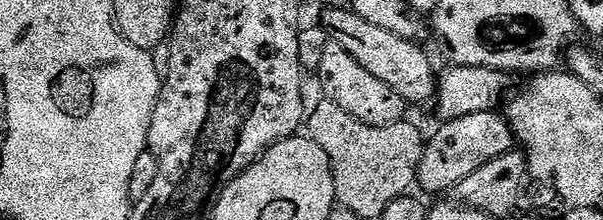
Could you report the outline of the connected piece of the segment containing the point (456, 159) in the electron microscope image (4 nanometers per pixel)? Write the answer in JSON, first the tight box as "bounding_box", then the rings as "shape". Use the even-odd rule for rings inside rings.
{"bounding_box":[417,111,516,195],"shape":[[[498,111],[468,113],[468,117],[447,119],[441,125],[443,127],[434,136],[426,139],[426,148],[420,157],[417,186],[423,187],[430,195],[438,195],[441,191],[453,192],[454,187],[464,181],[464,177],[488,165],[488,161],[504,157],[516,147],[510,123],[505,114]]]}

